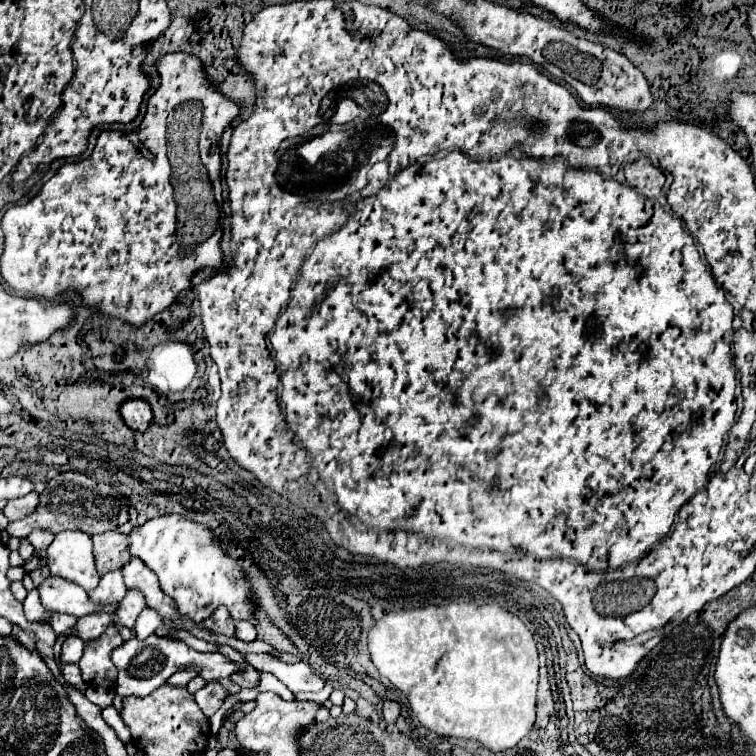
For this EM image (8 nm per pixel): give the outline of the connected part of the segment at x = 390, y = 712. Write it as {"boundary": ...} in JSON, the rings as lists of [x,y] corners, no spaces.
{"boundary":[[[385,700],[385,704],[383,704],[383,716],[385,716],[387,722],[395,722],[397,716],[399,716],[399,712],[401,712],[401,706],[397,702]]]}

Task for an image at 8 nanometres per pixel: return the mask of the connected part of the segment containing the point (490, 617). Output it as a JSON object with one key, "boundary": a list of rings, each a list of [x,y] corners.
{"boundary":[[[451,602],[447,606],[427,606],[427,608],[413,608],[413,610],[389,610],[383,614],[381,620],[377,620],[369,634],[367,634],[367,644],[369,644],[369,654],[371,660],[375,664],[375,668],[379,670],[381,676],[385,676],[391,684],[395,684],[399,690],[403,690],[409,698],[411,710],[413,714],[419,718],[419,722],[441,734],[441,736],[453,736],[453,738],[473,738],[479,740],[481,744],[485,744],[489,750],[493,752],[501,752],[507,748],[517,746],[517,742],[533,728],[535,724],[535,692],[537,692],[537,680],[539,680],[539,664],[537,664],[537,648],[535,648],[535,640],[533,634],[527,630],[527,626],[513,616],[511,612],[495,606],[495,604],[459,604],[459,602]]]}

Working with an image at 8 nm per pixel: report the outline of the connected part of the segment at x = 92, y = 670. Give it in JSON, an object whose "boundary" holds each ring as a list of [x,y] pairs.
{"boundary":[[[111,622],[111,628],[105,630],[97,640],[85,644],[83,658],[79,660],[79,668],[81,668],[83,680],[89,686],[115,688],[117,668],[111,662],[111,652],[121,644],[123,644],[123,638],[115,628],[115,622]]]}

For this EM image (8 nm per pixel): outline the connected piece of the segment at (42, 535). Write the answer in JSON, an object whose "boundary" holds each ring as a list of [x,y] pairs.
{"boundary":[[[36,529],[27,536],[27,540],[33,544],[33,548],[35,548],[35,550],[45,550],[45,548],[51,544],[53,534],[51,534],[49,530]]]}

